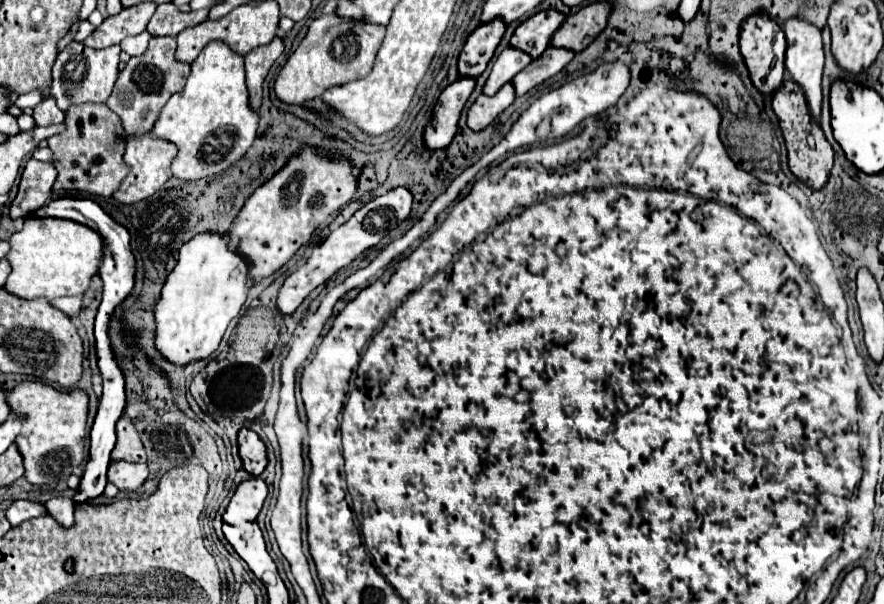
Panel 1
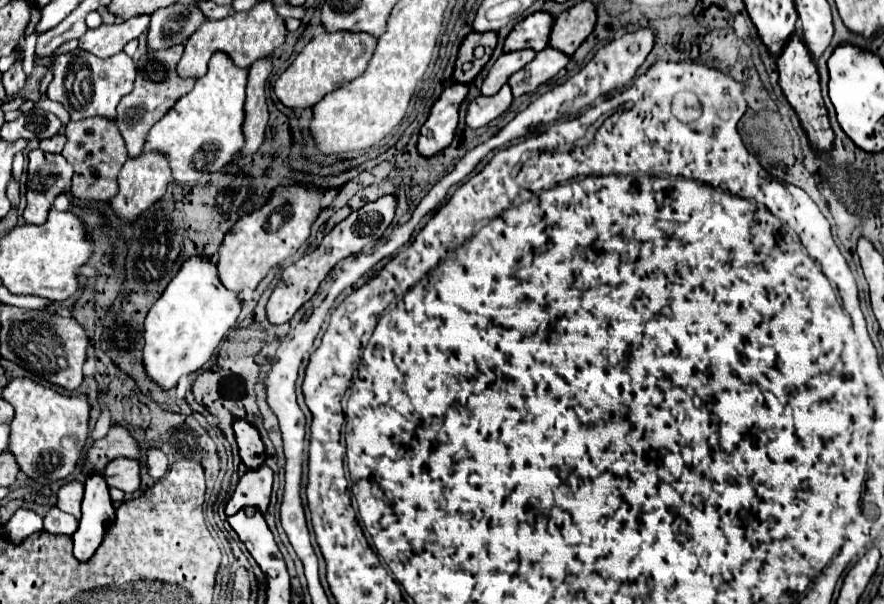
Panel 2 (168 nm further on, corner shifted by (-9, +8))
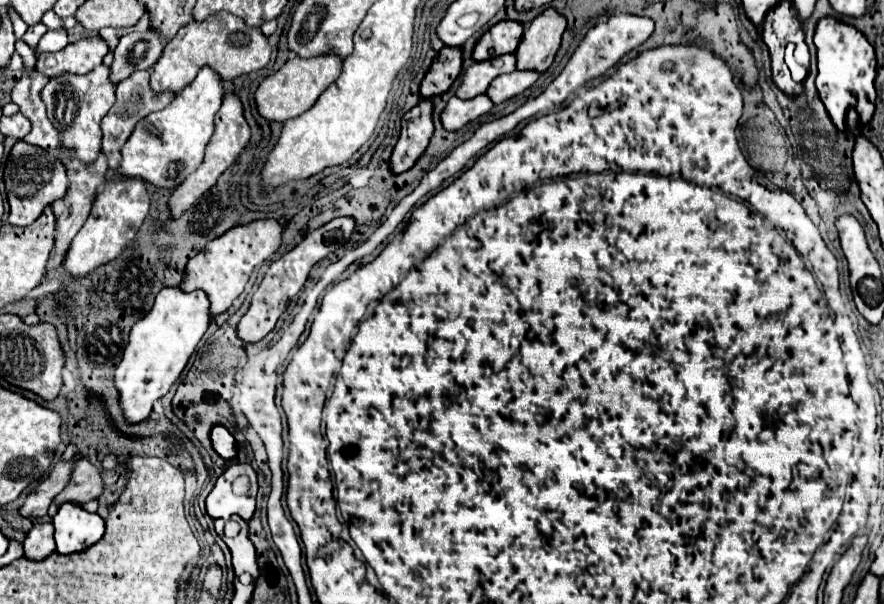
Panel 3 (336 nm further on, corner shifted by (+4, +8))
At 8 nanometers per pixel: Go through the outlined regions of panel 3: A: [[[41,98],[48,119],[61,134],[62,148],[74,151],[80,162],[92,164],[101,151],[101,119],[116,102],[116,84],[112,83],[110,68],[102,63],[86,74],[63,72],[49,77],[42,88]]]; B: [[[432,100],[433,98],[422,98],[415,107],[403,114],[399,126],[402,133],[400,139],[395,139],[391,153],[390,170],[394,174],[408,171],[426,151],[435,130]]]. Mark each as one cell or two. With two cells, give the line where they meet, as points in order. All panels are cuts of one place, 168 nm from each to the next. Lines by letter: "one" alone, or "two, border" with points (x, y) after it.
A: one
B: one

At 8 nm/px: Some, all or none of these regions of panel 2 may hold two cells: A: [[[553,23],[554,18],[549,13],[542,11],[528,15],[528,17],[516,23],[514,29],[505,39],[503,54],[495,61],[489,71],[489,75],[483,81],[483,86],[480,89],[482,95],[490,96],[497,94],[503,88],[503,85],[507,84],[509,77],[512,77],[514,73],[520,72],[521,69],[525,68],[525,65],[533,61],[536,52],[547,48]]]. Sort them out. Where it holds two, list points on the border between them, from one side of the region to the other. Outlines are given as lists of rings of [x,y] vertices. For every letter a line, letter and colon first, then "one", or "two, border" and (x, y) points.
A: two, border (504, 52), (524, 48), (530, 48), (535, 52)

